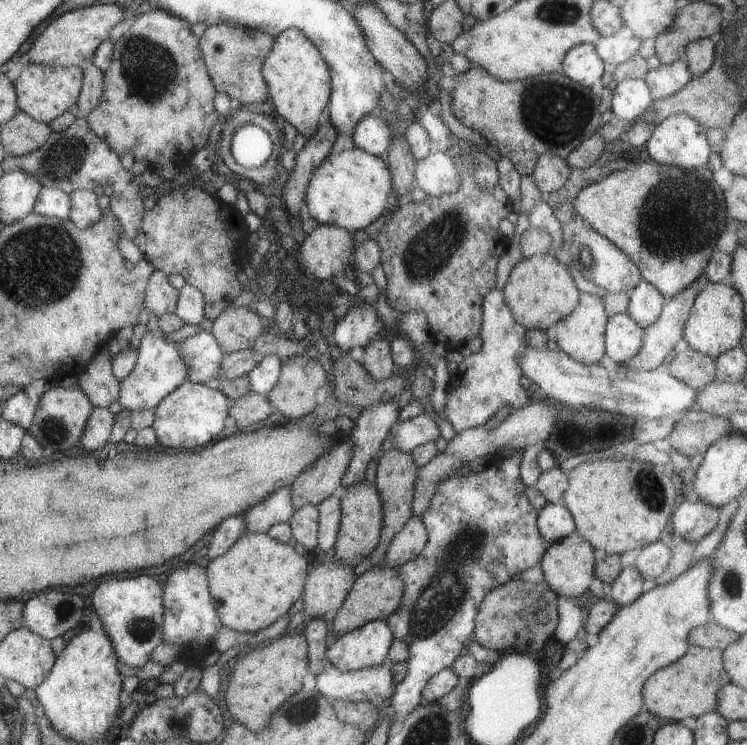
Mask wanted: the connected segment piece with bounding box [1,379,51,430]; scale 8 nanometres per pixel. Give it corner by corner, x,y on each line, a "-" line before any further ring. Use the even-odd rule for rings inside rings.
36,379
27,384
17,394
6,400
1,418
27,430
32,424
40,398
50,387
49,381
45,379

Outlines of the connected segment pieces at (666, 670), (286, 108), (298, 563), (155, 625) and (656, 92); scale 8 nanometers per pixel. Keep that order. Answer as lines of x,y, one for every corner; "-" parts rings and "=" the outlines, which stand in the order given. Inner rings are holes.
690,645
682,658
661,668
648,678
642,690
644,706
646,710
660,716
665,722
680,721
689,715
698,718
704,713
715,710
716,695
724,685
730,682
730,677
723,667
722,649
=
286,29
275,38
261,73
273,110
290,122
298,133
310,138
317,131
320,115
327,108
331,93
330,67
317,46
298,29
=
244,532
226,554
208,564
206,574
222,626
238,632
256,632
276,622
301,599
308,562
305,554
296,552
288,543
278,542
266,533
=
134,576
134,578
110,578
102,582
94,594
92,603
98,614
103,629
107,631
115,655
126,666
140,668
150,660
154,647
161,643
164,607
162,588
150,576
=
684,58
670,64
661,64
643,76
653,100
661,99
680,90
693,76

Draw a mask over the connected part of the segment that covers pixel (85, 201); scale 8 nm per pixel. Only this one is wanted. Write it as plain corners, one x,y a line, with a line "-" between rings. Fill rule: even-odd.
76,189
69,194
71,209
69,219
79,228
94,225
101,219
99,196
92,189

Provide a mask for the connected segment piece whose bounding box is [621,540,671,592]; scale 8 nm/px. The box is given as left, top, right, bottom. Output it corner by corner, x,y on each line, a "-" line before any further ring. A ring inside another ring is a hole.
660,540
636,547
621,554
621,565
636,569
644,578
643,590
649,591
657,576
665,570
671,559
671,548

